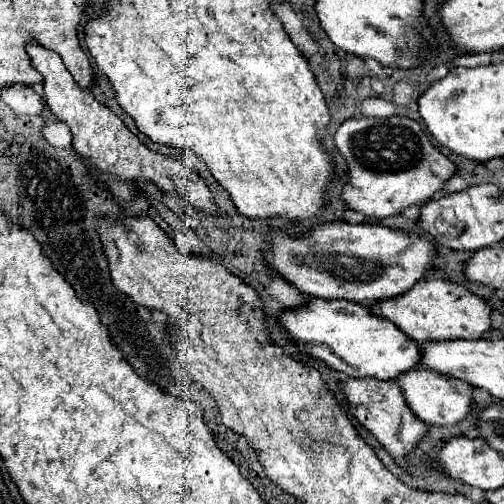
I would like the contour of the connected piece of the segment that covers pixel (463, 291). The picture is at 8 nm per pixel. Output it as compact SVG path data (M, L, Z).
M420 279L410 291L404 295L382 299L376 305L370 305L376 315L384 315L400 331L404 331L412 341L450 341L450 339L482 339L486 331L492 329L490 323L490 307L466 287L458 283L450 283L446 279Z

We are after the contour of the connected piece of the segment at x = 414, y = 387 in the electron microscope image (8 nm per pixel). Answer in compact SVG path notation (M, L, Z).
M410 369L398 375L394 381L402 389L406 405L412 409L412 413L428 425L454 425L462 421L470 411L470 399L474 387L460 379L452 379L448 375L440 375L426 369Z

